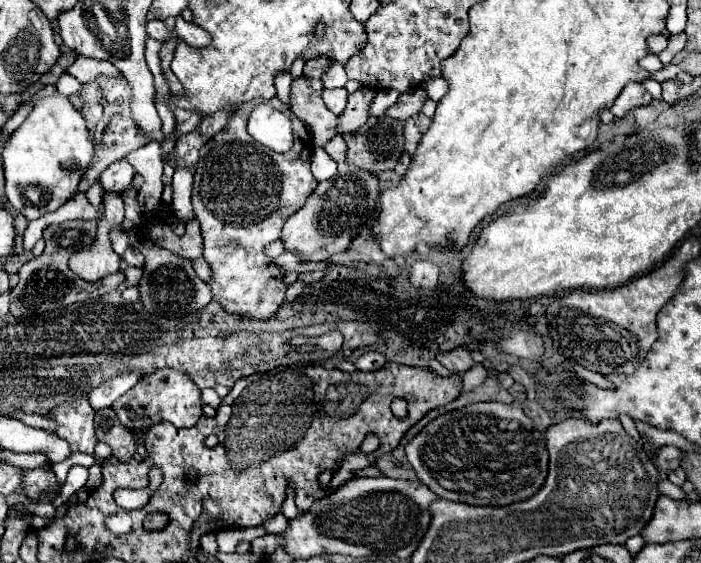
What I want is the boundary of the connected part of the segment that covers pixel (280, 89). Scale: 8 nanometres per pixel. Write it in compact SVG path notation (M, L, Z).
M279 74L279 78L275 80L275 86L277 86L277 98L289 108L291 102L289 102L289 92L291 92L291 74Z

